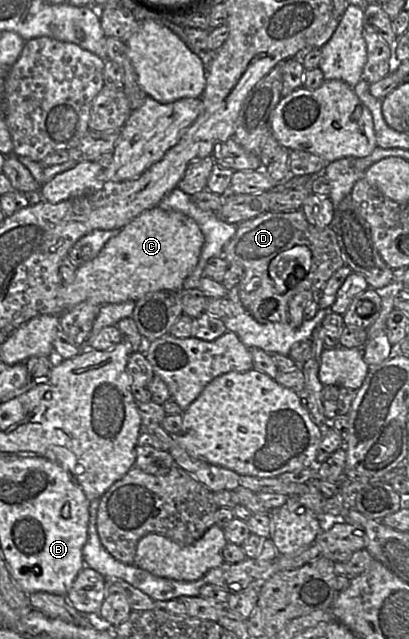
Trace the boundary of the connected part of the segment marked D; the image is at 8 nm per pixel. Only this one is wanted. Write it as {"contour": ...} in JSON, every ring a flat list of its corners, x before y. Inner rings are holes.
{"contour":[[302,209,291,212,267,211,252,219,240,222,237,225,236,233,224,246,222,257,228,263,237,263,242,267,243,276,238,284,239,298,248,313,262,324,288,322,288,303,290,299,302,291,320,292,331,276,344,265,336,234,331,225,323,229,316,228,307,221],[294,246,305,246,310,250,312,254,310,268,306,273,301,269,303,266,299,269,293,267,293,275,285,276,287,280,284,281,284,285,282,285,282,288,278,287,281,285,278,285,278,278,275,276,276,266,273,266,270,270,269,264,277,255]]}

